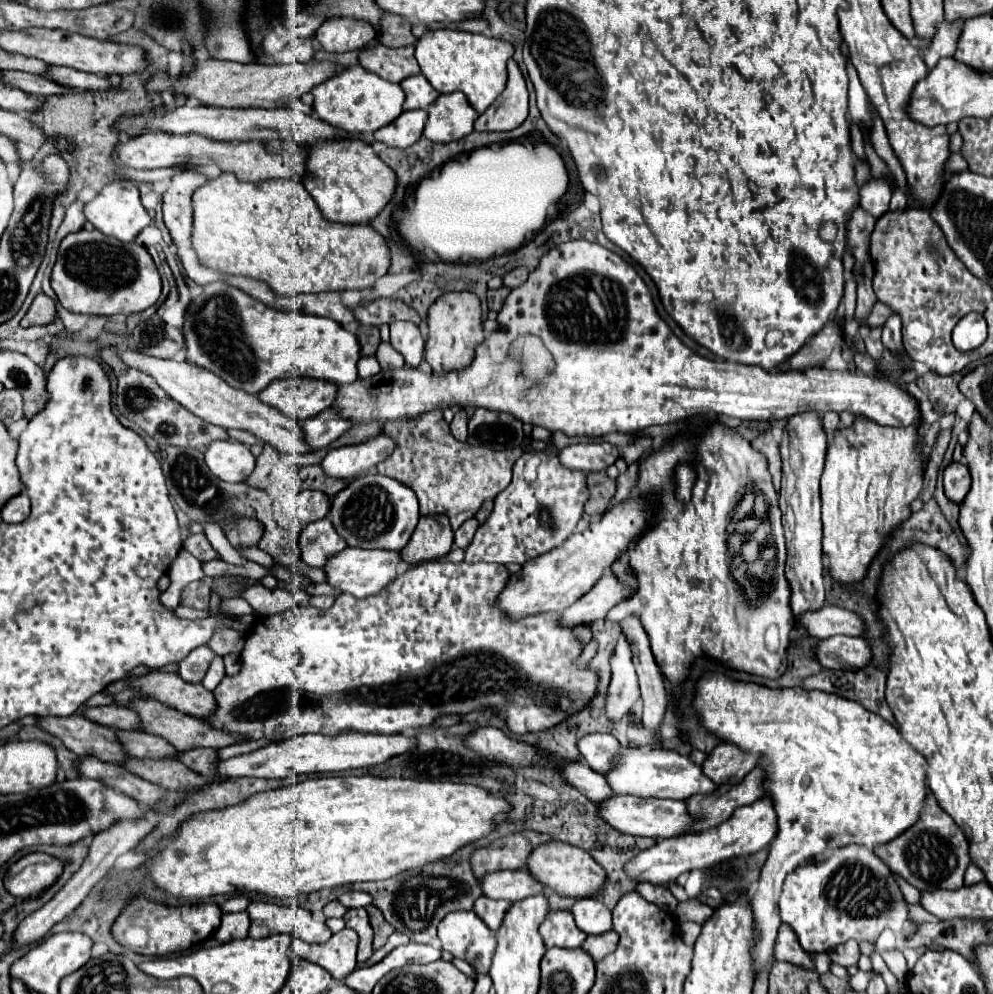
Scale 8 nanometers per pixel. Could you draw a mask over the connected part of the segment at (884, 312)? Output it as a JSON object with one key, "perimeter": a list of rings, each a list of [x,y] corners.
{"perimeter":[[[877,303],[875,307],[873,307],[873,311],[871,311],[871,317],[869,317],[869,325],[871,327],[881,327],[887,319],[889,319],[889,315],[891,315],[893,311],[891,311],[891,307],[887,307],[885,303]]]}

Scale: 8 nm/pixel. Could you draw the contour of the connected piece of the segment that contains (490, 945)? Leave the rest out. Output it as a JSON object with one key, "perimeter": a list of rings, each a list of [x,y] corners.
{"perimeter":[[[473,911],[449,913],[439,923],[439,939],[453,957],[473,965],[477,973],[489,973],[497,941]]]}

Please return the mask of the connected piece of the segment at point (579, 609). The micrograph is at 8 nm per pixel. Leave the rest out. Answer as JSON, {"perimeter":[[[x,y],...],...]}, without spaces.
{"perimeter":[[[605,573],[595,589],[587,593],[587,597],[581,597],[581,601],[571,605],[571,609],[563,611],[563,623],[575,627],[577,623],[593,623],[597,619],[605,619],[611,607],[633,595],[635,591],[631,585],[619,581],[613,573]]]}

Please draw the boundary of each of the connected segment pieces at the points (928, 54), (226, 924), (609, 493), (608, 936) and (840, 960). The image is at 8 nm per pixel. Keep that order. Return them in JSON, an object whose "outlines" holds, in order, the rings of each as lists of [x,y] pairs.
{"outlines":[[[[943,19],[937,25],[937,31],[935,31],[933,39],[929,41],[929,45],[923,47],[923,59],[925,59],[925,65],[929,69],[933,69],[939,59],[955,55],[961,31],[963,31],[963,21],[953,21],[951,23],[951,21]]],[[[247,911],[223,913],[221,925],[219,925],[215,937],[221,943],[227,943],[227,941],[233,941],[233,939],[247,937],[247,931],[249,931],[249,915],[247,915]]],[[[605,471],[591,473],[587,481],[589,481],[591,497],[589,497],[587,505],[585,505],[585,513],[589,513],[591,517],[593,515],[603,515],[613,503],[617,483],[615,483],[615,479],[609,479]]],[[[607,931],[601,935],[589,935],[581,947],[593,957],[593,961],[601,961],[605,955],[617,949],[617,943],[619,943],[619,935],[615,931]]],[[[847,941],[845,945],[837,945],[835,949],[829,949],[827,953],[829,953],[831,961],[841,965],[841,967],[853,967],[853,965],[857,965],[859,955],[861,955],[859,953],[859,945],[855,941]]]]}

